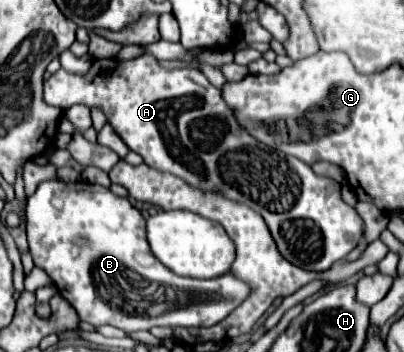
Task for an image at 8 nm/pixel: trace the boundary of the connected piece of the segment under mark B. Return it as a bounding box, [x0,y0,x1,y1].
[26,179,252,333]

